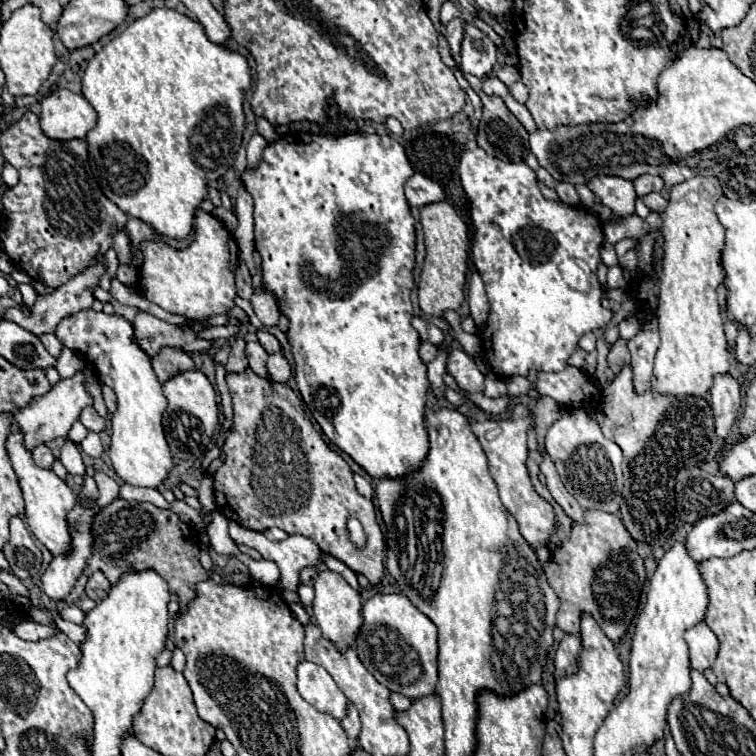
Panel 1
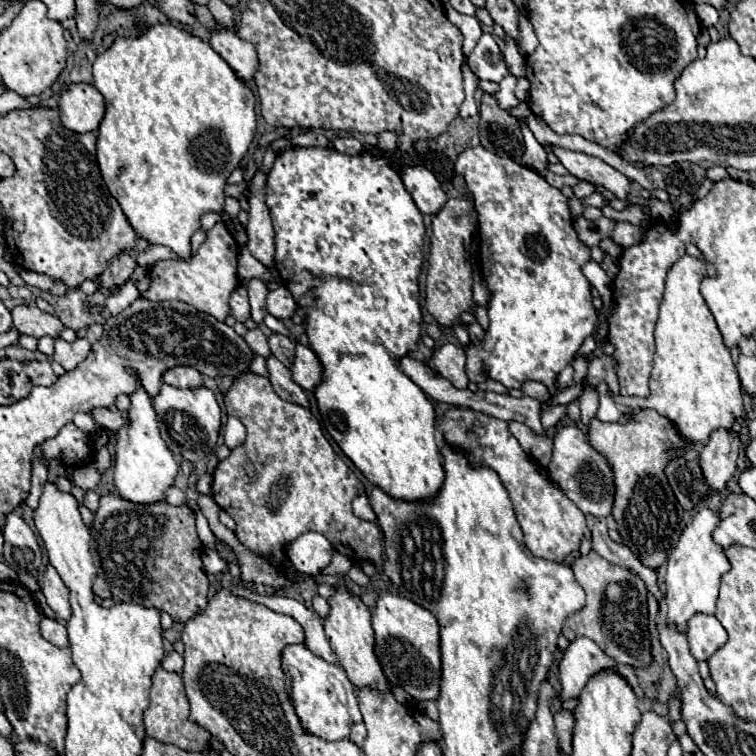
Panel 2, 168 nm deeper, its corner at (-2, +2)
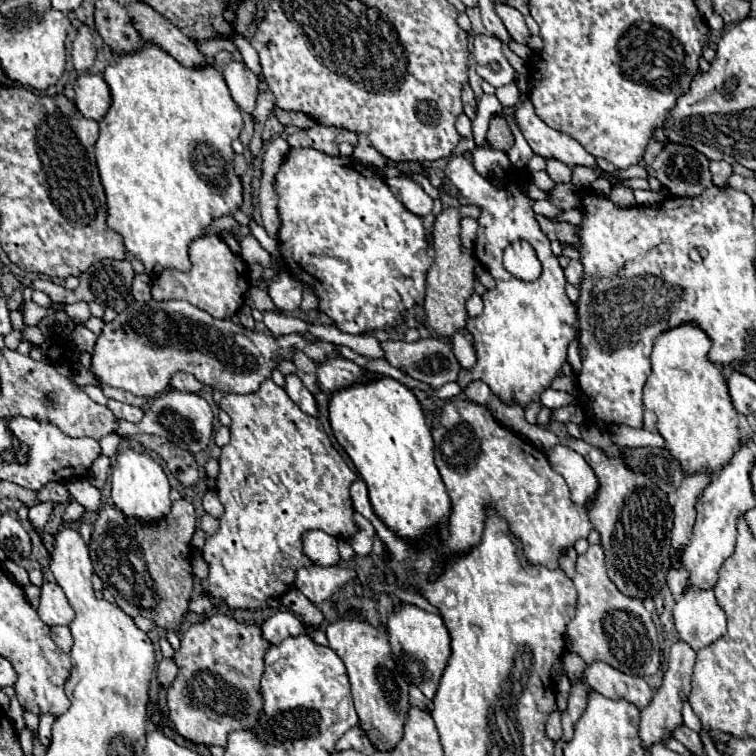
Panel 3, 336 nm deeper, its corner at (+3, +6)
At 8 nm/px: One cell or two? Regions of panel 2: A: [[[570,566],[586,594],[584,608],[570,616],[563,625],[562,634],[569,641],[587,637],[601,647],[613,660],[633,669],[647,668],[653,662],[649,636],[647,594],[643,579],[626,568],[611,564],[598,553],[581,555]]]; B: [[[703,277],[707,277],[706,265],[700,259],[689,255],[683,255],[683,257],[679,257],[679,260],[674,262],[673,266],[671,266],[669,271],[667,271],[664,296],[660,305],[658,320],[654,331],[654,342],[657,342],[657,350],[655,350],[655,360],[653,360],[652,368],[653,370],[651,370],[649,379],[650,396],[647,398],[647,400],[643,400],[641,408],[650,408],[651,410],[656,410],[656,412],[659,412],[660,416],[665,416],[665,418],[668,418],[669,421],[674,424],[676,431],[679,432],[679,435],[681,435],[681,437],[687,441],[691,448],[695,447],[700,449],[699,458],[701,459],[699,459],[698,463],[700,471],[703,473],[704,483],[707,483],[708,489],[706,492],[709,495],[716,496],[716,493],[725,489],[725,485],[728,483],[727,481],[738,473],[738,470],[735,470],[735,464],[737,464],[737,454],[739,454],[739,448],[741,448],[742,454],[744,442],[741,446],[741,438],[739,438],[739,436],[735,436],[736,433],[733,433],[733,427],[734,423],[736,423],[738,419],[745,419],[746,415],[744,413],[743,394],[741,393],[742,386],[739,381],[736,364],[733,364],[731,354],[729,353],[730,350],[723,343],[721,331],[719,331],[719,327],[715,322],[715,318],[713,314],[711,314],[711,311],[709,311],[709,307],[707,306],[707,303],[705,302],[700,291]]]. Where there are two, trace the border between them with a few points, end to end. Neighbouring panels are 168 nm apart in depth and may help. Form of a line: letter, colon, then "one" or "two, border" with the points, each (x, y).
A: one
B: two, border (733, 433), (729, 433), (723, 428), (714, 430), (706, 442), (699, 448)

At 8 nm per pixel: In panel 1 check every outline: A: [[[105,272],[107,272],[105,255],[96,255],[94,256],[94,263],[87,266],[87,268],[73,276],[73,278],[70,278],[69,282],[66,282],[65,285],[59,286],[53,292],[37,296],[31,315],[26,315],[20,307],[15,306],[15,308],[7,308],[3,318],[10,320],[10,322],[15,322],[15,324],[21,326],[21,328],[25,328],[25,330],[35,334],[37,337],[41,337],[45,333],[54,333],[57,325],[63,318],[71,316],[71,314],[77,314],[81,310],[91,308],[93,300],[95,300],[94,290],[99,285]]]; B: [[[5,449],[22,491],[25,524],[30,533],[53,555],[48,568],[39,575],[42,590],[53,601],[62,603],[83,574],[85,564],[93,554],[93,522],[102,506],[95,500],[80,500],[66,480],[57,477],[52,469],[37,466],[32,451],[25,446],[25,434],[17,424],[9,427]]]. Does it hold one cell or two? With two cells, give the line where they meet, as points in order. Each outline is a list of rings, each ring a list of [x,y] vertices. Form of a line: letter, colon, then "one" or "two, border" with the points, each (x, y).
A: one
B: two, border (77, 497), (73, 507), (65, 515), (69, 547), (66, 552), (53, 557)

